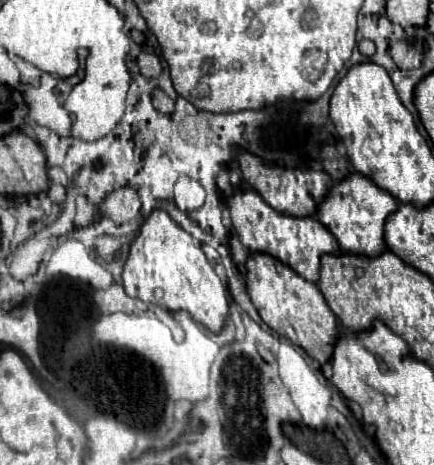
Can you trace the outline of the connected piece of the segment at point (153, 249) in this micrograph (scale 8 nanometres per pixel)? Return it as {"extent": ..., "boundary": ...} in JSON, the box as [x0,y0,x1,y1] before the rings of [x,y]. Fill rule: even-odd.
{"extent":[121,209,229,333],"boundary":[[[153,209],[139,227],[137,237],[131,241],[121,279],[129,297],[167,307],[169,311],[185,309],[213,333],[221,331],[229,313],[229,297],[213,265],[207,261],[201,247],[195,245],[193,237],[163,209]]]}

